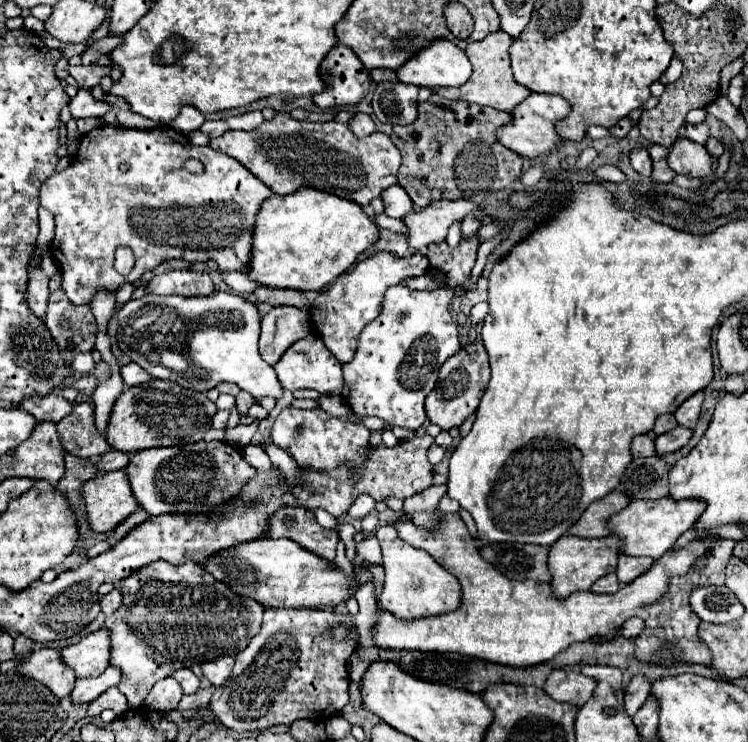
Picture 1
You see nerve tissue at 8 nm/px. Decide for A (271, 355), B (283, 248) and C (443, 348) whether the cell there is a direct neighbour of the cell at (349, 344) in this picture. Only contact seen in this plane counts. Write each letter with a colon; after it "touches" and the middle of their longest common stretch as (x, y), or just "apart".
A: touches (311, 321)
B: touches (339, 275)
C: touches (370, 321)

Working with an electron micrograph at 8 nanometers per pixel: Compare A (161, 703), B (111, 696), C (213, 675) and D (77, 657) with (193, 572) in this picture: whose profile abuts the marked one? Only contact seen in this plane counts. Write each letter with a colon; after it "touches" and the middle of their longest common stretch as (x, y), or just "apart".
A: touches (153, 685)
B: touches (123, 695)
C: touches (218, 657)
D: touches (110, 644)

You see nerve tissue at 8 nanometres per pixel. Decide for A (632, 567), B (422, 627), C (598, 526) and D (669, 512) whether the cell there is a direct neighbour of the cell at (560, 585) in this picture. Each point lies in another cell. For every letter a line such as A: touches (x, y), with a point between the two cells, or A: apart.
A: touches (617, 563)
B: touches (568, 595)
C: touches (587, 537)
D: touches (621, 539)

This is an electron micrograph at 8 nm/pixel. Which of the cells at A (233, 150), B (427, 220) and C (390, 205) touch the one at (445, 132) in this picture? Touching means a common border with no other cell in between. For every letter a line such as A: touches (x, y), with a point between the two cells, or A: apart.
A: touches (400, 157)
B: touches (442, 199)
C: touches (407, 193)

